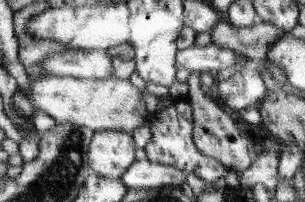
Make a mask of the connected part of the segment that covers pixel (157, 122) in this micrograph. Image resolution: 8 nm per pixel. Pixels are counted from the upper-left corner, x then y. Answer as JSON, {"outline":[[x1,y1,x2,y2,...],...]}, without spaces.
{"outline":[[179,98,174,104,161,109,151,118,152,137,144,147,147,160,166,166,175,167,185,173,193,173,207,183,219,183,225,179,228,169,214,157,200,152,193,139,194,117,192,107,187,98]]}

